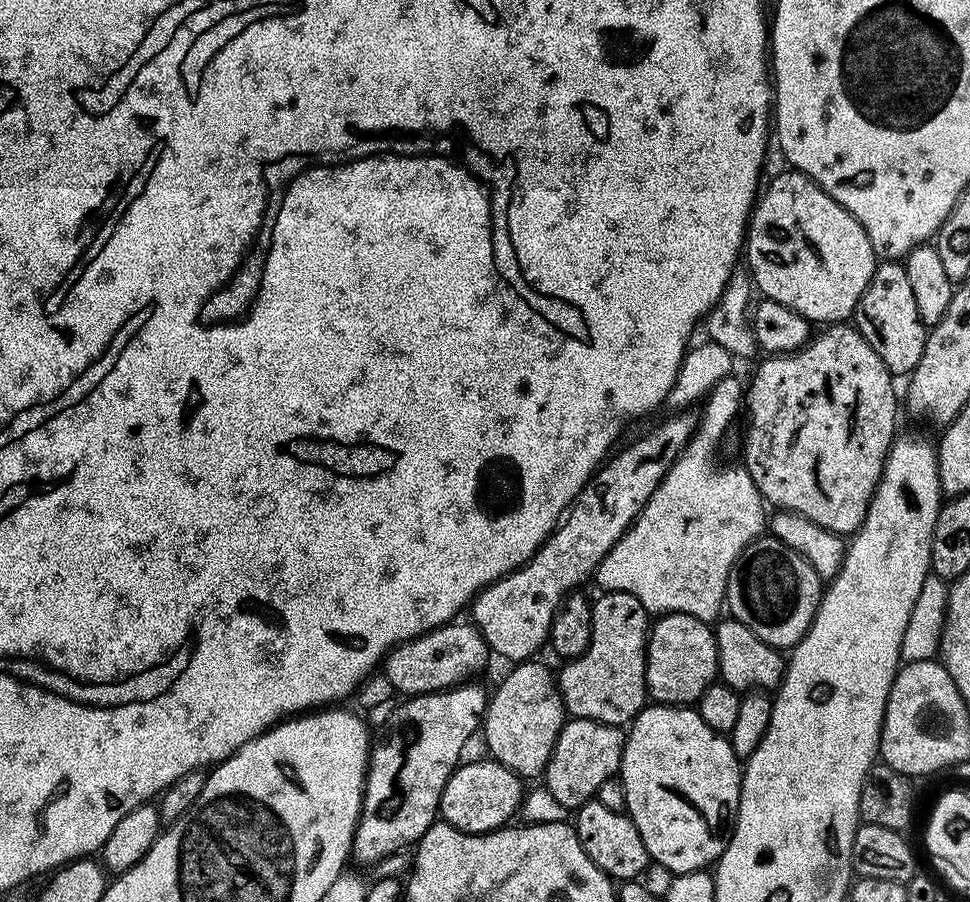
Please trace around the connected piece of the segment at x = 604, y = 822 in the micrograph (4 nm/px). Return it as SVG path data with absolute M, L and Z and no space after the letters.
M593 798L575 809L574 827L590 862L594 862L594 866L601 868L613 881L623 882L643 877L650 857L642 842L642 834L638 834L638 826L634 826L632 819L624 812L610 810L602 806L600 800Z

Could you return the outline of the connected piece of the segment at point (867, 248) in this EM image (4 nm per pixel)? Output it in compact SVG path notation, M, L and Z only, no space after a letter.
M787 171L774 177L769 184L767 181L753 211L746 233L747 271L752 273L763 299L778 302L809 322L817 320L820 326L847 321L855 313L872 273L876 270L877 249L873 248L864 227L834 198L830 198L830 194L822 191L804 173Z

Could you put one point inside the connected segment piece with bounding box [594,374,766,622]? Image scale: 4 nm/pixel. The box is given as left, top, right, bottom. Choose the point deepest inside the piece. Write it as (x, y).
(676, 557)

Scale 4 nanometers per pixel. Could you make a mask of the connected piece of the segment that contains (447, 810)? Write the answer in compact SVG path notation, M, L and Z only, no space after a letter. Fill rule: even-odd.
M485 758L485 760L476 760L473 764L461 763L446 782L444 793L440 799L439 815L442 817L443 823L453 824L461 832L475 832L477 834L494 832L498 828L505 827L511 821L508 819L512 815L517 815L522 801L520 784L522 784L521 777L509 770L504 764L499 764L497 760Z

